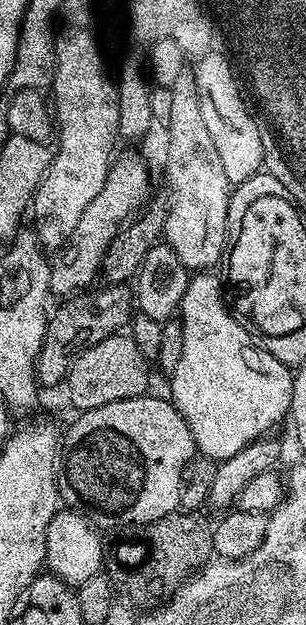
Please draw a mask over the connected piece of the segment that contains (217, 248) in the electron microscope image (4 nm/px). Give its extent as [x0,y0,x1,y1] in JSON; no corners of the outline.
[162,76,230,271]

